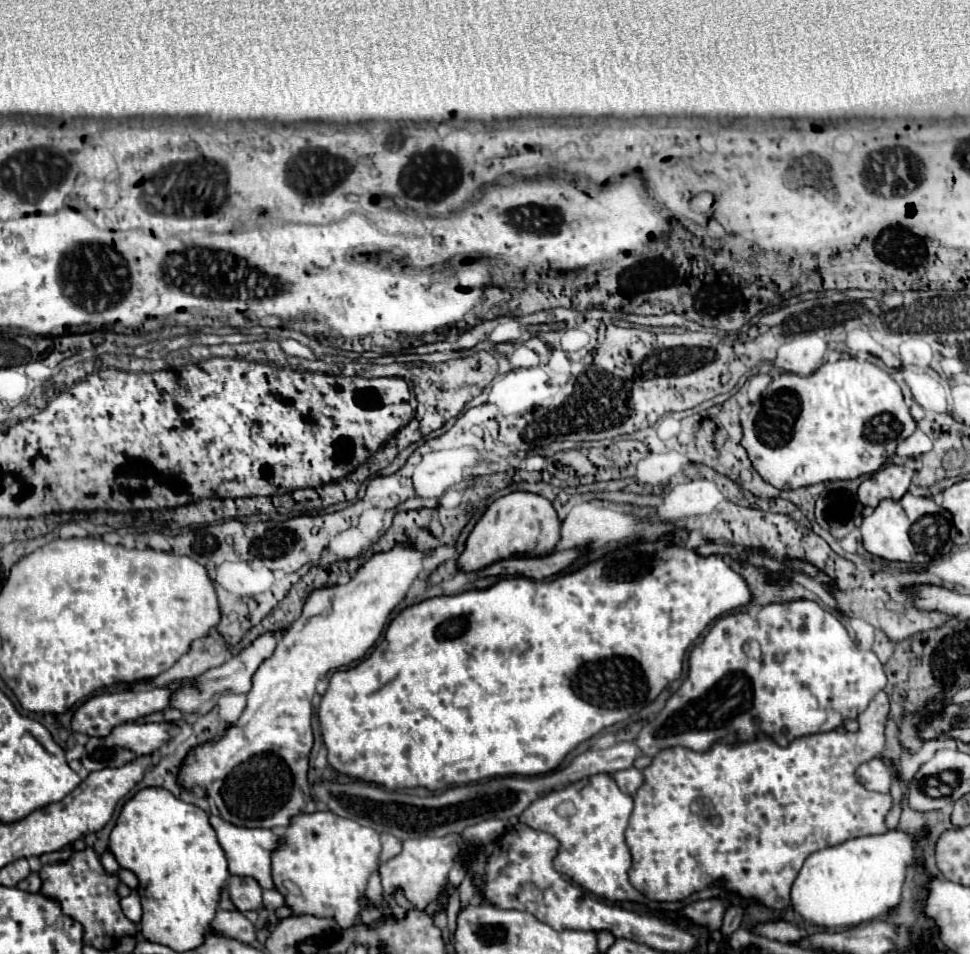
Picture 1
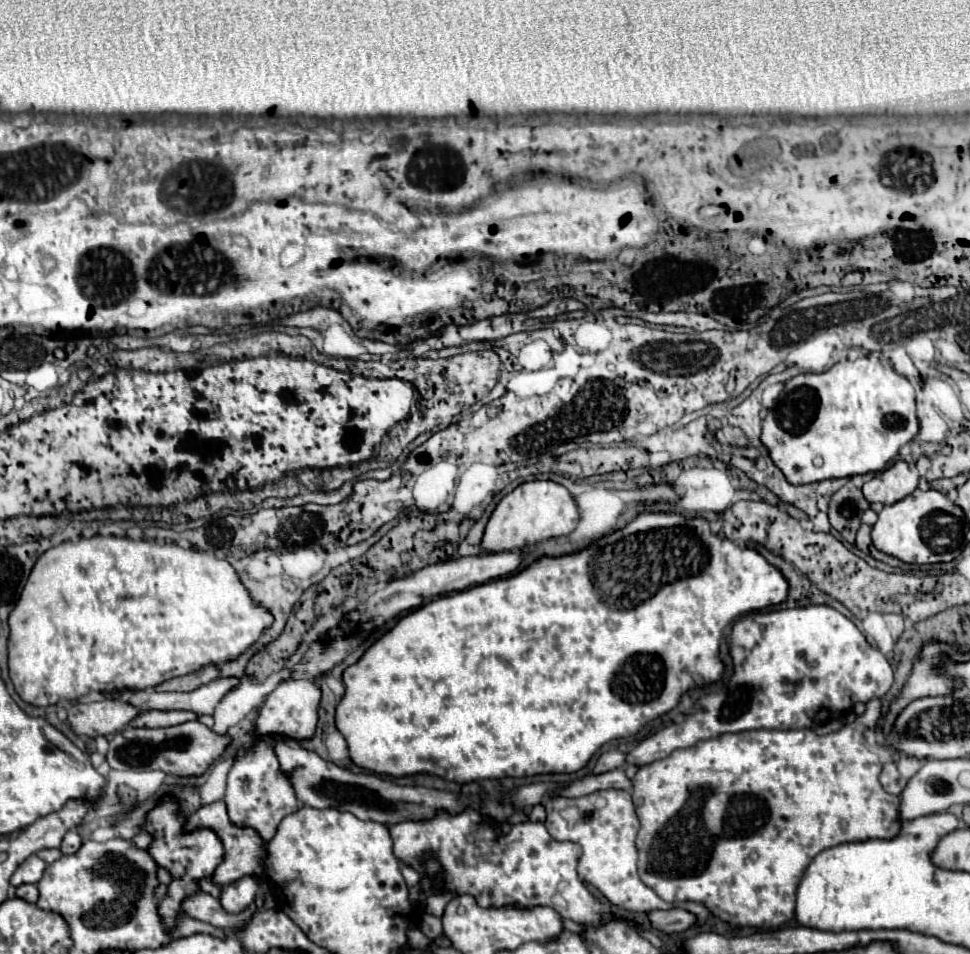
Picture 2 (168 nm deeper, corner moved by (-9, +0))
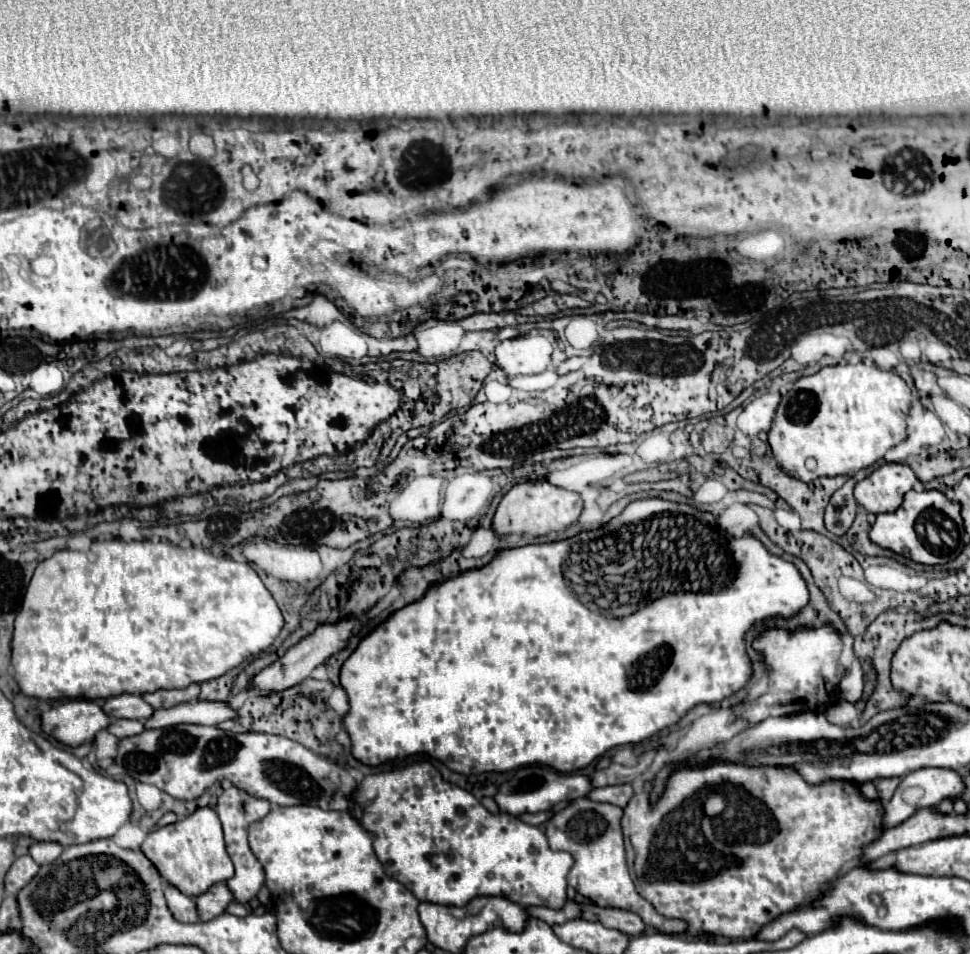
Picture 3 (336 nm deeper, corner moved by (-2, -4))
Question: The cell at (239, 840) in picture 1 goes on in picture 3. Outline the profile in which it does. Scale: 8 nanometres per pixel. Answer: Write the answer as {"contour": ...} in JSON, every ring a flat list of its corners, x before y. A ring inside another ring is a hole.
{"contour":[[199,807,185,819,151,831,141,849,159,869,161,877,191,897,199,897,199,893,205,893,211,885,229,881,233,877,233,863,223,849,223,831,219,827,219,817,211,807]]}

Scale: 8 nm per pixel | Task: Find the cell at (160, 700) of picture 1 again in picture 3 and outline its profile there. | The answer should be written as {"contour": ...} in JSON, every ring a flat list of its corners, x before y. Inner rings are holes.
{"contour":[[86,699,54,700,51,709,41,713,41,721,47,735,69,747,93,741,111,723,99,703]]}

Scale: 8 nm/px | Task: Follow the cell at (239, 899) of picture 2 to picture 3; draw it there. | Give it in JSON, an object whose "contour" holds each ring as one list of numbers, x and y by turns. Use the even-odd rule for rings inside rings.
{"contour":[[215,883,207,893,197,897,197,909,201,921,211,921,227,911,227,907,235,903,233,893,227,889,225,883]]}

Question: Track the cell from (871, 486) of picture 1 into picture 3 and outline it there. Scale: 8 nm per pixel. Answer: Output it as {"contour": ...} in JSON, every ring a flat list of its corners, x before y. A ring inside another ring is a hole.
{"contour":[[885,463,855,485,855,499,869,513,893,513,917,481,909,465]]}

